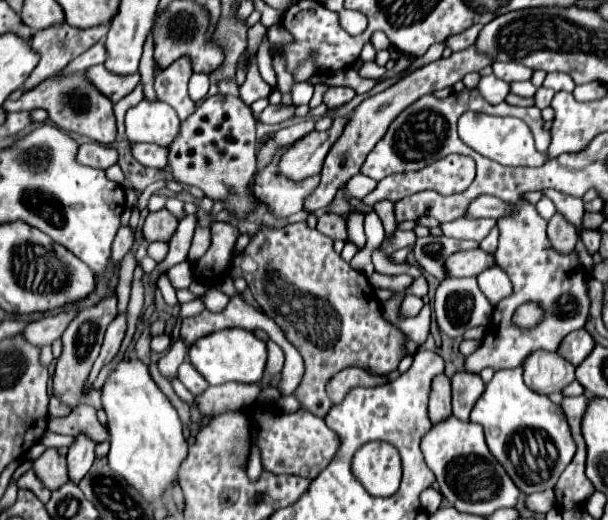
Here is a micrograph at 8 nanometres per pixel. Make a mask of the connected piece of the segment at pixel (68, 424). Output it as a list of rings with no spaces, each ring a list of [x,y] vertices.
[[[78,407],[64,419],[48,419],[48,431],[52,433],[62,433],[62,435],[86,435],[88,439],[92,439],[96,445],[108,439],[108,431],[98,423],[96,419],[96,411],[80,411],[82,415],[78,415]]]

